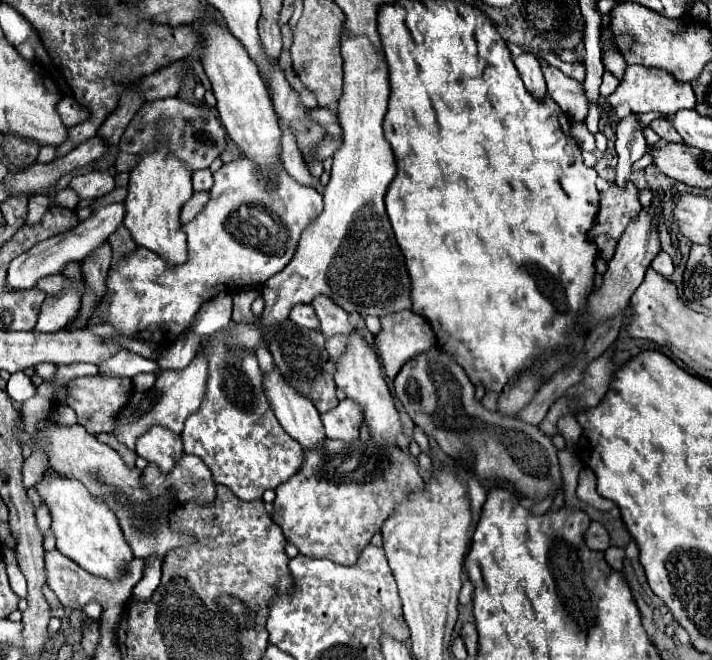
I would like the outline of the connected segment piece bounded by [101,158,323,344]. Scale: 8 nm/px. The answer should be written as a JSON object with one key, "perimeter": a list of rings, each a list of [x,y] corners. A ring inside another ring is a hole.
{"perimeter":[[[247,158],[223,164],[213,174],[213,180],[215,184],[211,188],[211,198],[203,212],[195,220],[182,226],[189,242],[189,260],[185,264],[167,268],[163,258],[151,254],[151,250],[137,248],[129,254],[129,258],[119,262],[115,270],[109,272],[107,292],[103,296],[101,306],[107,314],[107,322],[113,324],[123,336],[171,344],[183,330],[189,328],[201,304],[213,298],[215,294],[233,292],[233,288],[237,290],[251,284],[261,286],[271,276],[281,272],[293,258],[303,228],[313,220],[313,216],[323,210],[323,198],[315,188],[295,182],[283,168],[279,170],[275,184],[265,182],[263,178],[259,178],[259,170],[255,168],[255,164]],[[229,230],[237,230],[237,238]]]}

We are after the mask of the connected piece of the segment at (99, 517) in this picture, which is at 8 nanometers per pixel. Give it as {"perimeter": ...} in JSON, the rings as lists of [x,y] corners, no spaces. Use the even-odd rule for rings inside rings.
{"perimeter":[[[53,478],[53,480],[39,480],[37,490],[41,498],[49,504],[51,518],[53,518],[53,532],[57,536],[57,550],[77,562],[89,574],[115,582],[123,576],[123,570],[133,560],[133,552],[125,542],[119,522],[115,514],[103,506],[101,500],[93,498],[85,486],[73,478]]]}

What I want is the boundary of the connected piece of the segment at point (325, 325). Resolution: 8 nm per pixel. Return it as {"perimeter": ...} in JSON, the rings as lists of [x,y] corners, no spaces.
{"perimeter":[[[317,296],[313,300],[313,308],[321,320],[321,332],[325,336],[335,336],[335,334],[349,334],[353,330],[353,324],[349,320],[349,314],[341,310],[331,298]]]}

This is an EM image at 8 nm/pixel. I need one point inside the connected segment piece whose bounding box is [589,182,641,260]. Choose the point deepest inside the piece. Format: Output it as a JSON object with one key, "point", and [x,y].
{"point":[618,205]}

